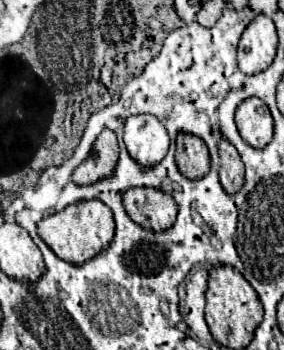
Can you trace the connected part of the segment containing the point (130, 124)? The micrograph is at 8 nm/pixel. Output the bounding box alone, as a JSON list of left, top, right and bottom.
[124,115,168,167]

